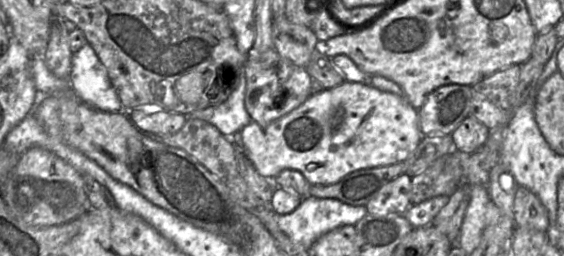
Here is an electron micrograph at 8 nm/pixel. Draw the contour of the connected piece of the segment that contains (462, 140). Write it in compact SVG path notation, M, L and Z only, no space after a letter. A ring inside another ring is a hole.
M466 117L450 134L454 150L466 154L479 150L488 136L489 129L473 117Z

